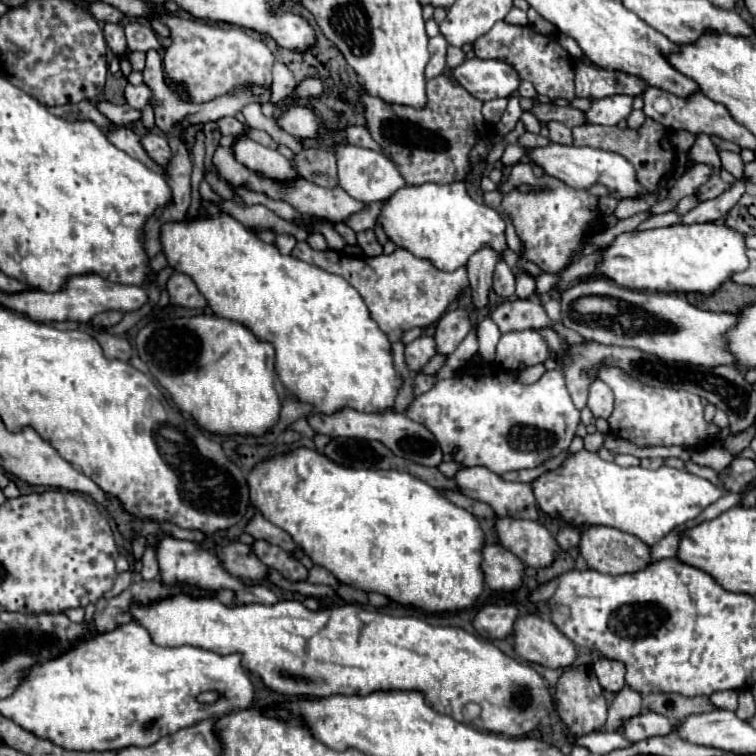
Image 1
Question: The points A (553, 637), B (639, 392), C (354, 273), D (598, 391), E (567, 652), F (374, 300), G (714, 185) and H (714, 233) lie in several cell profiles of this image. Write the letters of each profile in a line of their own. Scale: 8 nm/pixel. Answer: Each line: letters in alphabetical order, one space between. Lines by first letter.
A E
B
C F
D
G
H

